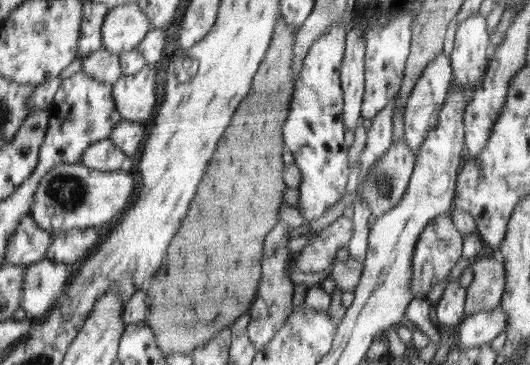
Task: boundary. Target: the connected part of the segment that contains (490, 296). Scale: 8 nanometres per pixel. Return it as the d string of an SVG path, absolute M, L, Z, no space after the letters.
M485 255L474 261L471 267L474 276L471 284L465 288L465 315L501 306L506 282L502 259Z

